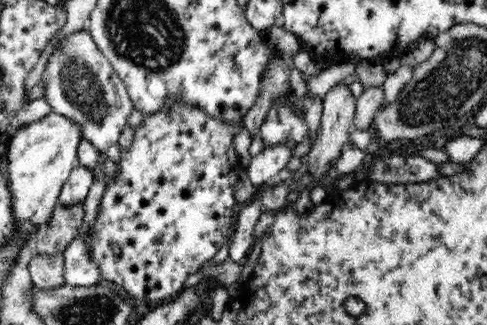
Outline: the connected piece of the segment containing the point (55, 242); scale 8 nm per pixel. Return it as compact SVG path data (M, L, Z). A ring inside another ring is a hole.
M83 202L70 206L61 203L53 209L51 223L39 225L39 231L35 235L33 246L37 254L52 256L64 252L67 245L75 239L83 225Z

